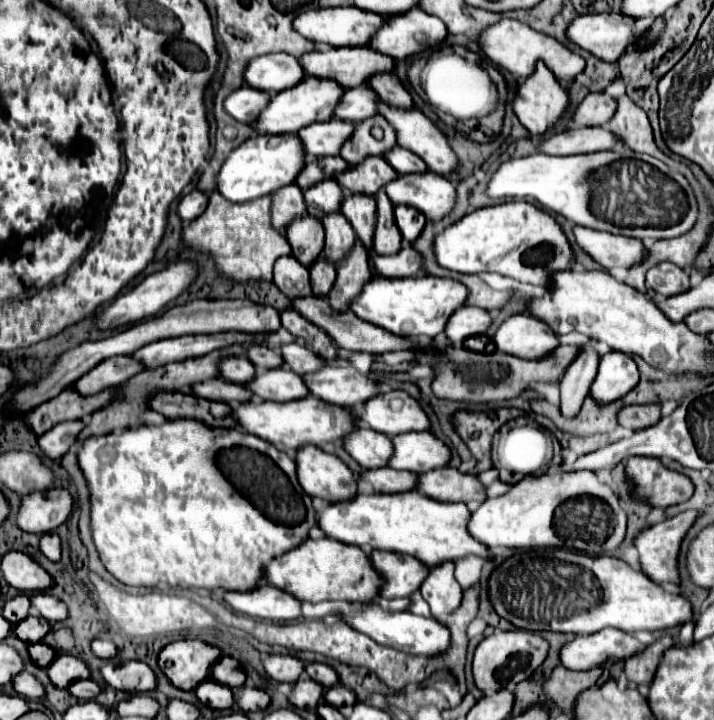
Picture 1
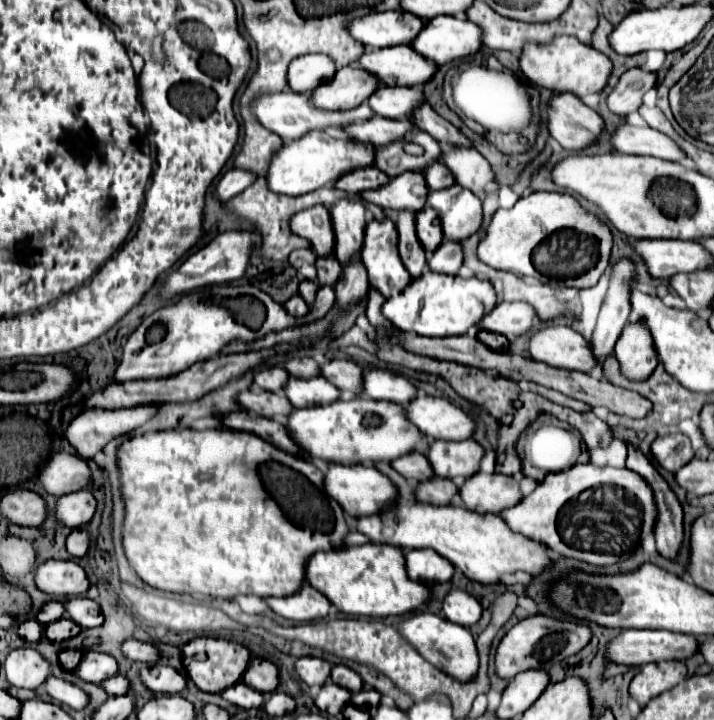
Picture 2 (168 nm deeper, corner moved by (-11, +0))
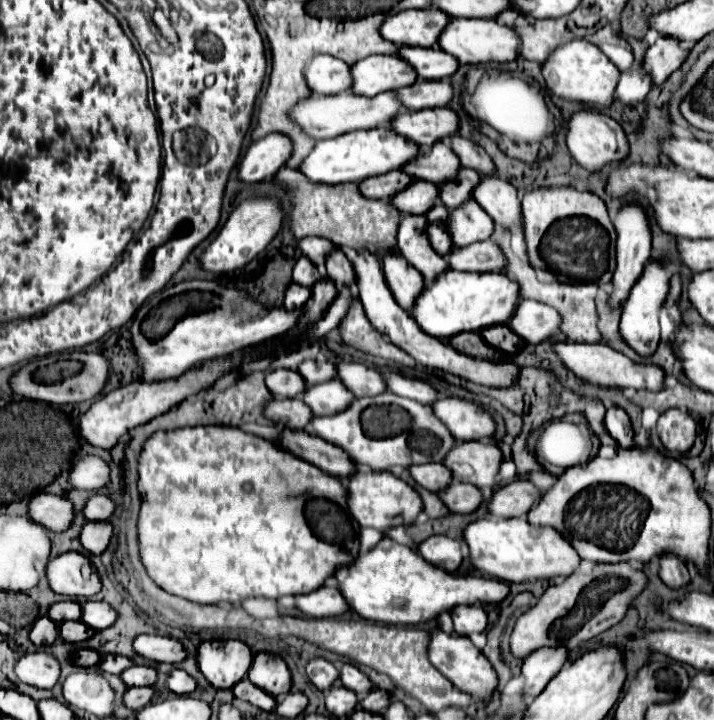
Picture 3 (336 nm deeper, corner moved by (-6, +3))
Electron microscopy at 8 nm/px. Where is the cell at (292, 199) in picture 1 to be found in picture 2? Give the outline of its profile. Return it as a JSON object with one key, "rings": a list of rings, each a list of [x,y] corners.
{"rings":[[[314,206],[294,214],[290,228],[294,234],[308,238],[318,256],[332,254],[336,236],[332,234],[332,220],[328,218],[328,210],[324,206]]]}

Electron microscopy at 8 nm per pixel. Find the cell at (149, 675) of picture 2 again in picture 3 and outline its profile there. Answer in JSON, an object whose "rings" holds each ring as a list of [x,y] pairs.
{"rings":[[[173,669],[167,679],[165,679],[165,685],[169,691],[173,693],[179,693],[179,695],[187,695],[195,689],[195,679],[189,677],[183,669]]]}

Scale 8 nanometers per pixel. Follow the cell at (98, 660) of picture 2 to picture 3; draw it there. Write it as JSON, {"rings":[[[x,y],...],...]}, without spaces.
{"rings":[[[105,655],[105,657],[101,657],[101,661],[95,667],[101,673],[115,673],[115,675],[119,675],[119,671],[127,669],[129,665],[131,665],[131,661],[127,657],[123,657],[123,655]]]}

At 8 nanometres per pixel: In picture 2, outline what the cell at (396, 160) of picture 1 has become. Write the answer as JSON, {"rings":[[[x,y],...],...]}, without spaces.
{"rings":[[[432,162],[424,170],[424,178],[426,178],[430,190],[446,190],[448,186],[456,184],[456,178],[452,178],[452,172],[446,166],[442,166],[440,162]]]}

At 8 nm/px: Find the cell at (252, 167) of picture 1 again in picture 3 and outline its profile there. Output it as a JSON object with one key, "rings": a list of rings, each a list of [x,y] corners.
{"rings":[[[387,129],[351,131],[333,139],[317,141],[295,171],[303,173],[313,183],[359,183],[359,179],[365,179],[367,175],[381,175],[383,171],[399,169],[399,163],[407,163],[415,151],[419,151],[419,147],[407,143],[407,139],[399,139],[399,135],[391,135]]]}

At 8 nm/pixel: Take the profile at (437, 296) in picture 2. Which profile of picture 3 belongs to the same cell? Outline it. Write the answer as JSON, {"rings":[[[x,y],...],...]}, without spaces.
{"rings":[[[447,269],[437,275],[431,285],[425,285],[413,307],[409,309],[417,325],[439,339],[449,339],[457,333],[481,331],[495,323],[505,323],[517,303],[517,283],[503,273],[461,273]]]}

